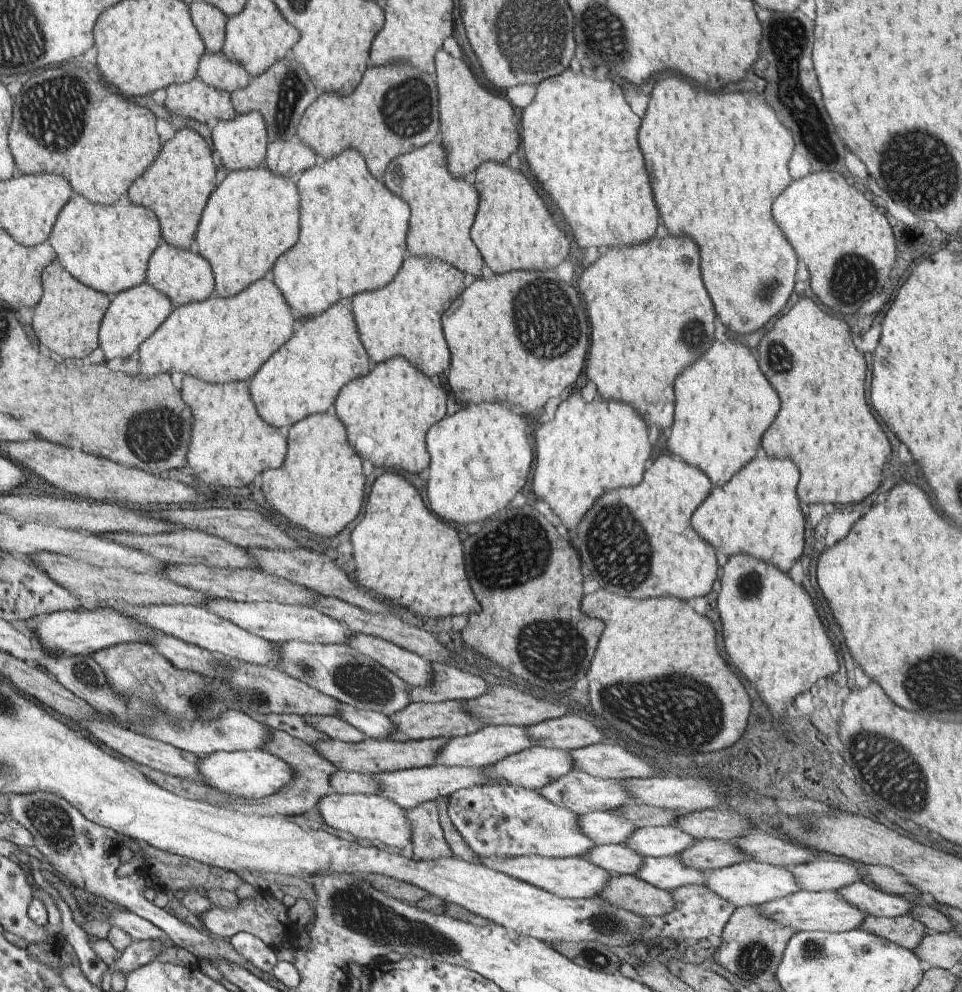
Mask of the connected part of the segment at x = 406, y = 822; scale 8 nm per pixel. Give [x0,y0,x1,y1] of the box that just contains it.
[317,794,414,849]

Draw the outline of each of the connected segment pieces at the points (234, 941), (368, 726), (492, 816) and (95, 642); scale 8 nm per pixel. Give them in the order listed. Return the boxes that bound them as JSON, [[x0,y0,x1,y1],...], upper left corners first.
[[229,932,277,973],[338,704,398,739],[448,784,597,858],[35,606,157,656]]

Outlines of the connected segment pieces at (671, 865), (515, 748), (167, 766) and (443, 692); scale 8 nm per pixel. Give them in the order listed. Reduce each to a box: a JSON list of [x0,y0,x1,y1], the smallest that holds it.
[[633,857,706,891],[437,725,535,768],[79,720,212,787],[410,662,492,703]]

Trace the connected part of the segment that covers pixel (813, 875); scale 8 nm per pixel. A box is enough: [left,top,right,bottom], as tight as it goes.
[790,859,860,891]

